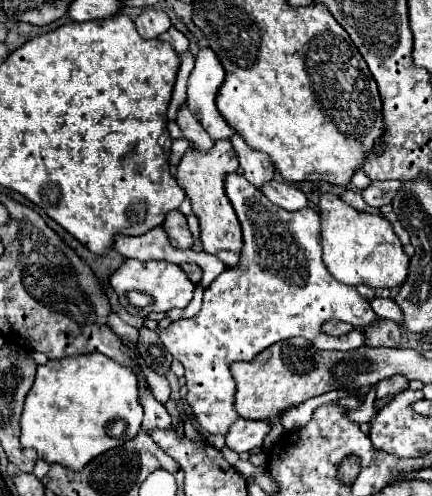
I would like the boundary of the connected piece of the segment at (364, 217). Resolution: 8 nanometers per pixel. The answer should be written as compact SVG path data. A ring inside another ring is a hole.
M325 193L319 201L323 261L329 273L349 285L369 285L373 289L393 289L405 283L409 275L409 255L403 251L393 225L381 215L359 213L337 195Z

